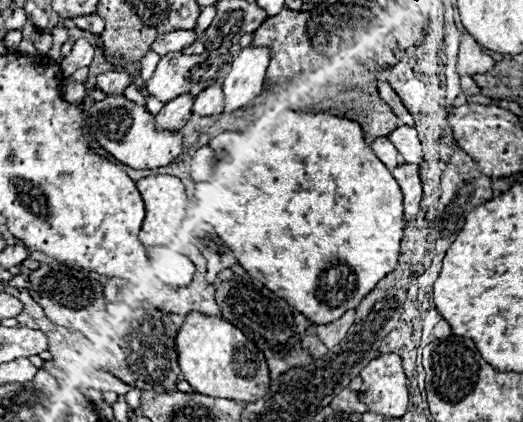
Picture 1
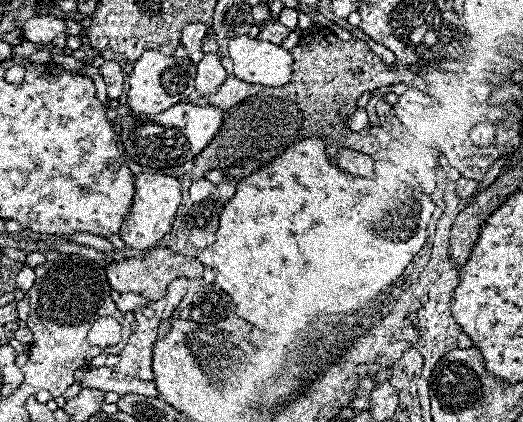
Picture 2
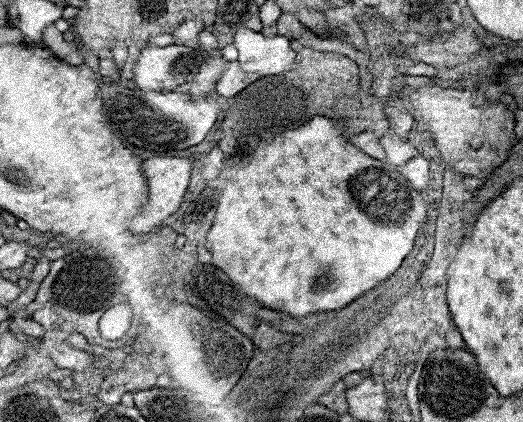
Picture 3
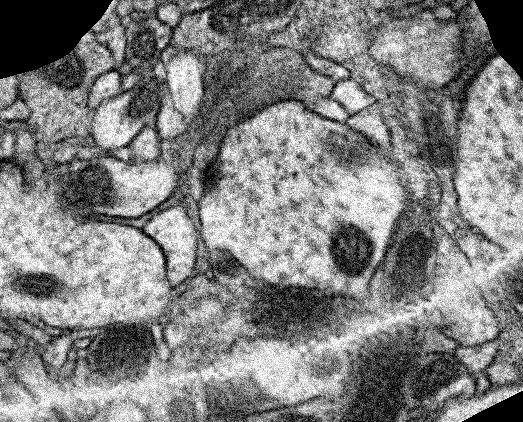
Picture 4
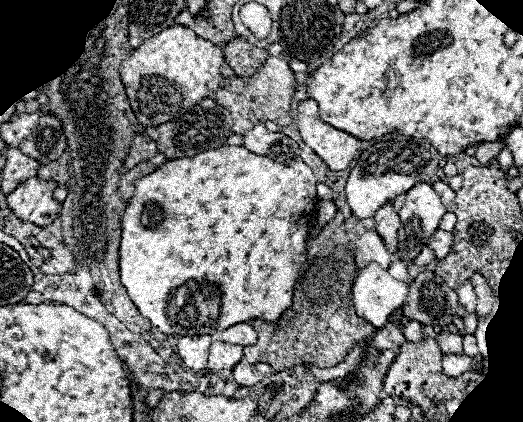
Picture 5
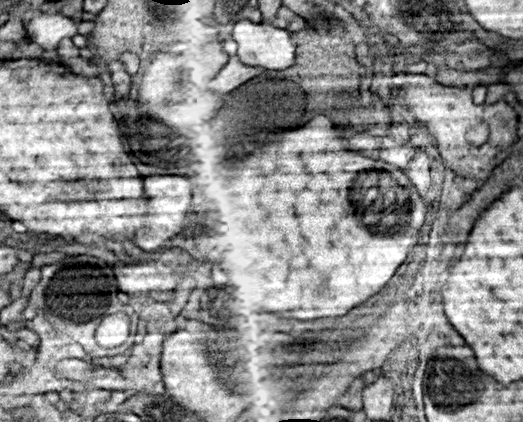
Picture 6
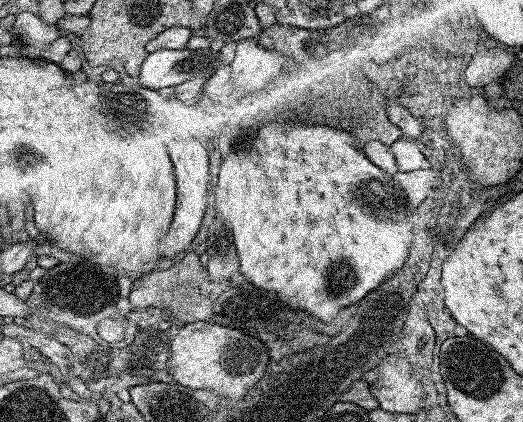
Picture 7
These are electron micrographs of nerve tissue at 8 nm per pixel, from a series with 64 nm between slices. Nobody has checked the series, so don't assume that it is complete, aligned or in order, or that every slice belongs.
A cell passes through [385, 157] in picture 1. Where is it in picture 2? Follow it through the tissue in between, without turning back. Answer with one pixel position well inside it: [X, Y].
[357, 164]

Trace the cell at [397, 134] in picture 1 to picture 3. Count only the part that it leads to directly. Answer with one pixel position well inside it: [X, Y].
[398, 151]

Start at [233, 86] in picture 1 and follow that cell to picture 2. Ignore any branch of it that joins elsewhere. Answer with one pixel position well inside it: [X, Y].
[264, 63]

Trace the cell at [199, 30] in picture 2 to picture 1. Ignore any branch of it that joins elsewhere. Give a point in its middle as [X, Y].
[178, 40]

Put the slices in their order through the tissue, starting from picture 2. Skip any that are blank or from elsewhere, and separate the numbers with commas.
2, 6, 3, 5, 7, 4, 1

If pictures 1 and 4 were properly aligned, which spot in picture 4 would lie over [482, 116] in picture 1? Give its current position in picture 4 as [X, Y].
[409, 28]

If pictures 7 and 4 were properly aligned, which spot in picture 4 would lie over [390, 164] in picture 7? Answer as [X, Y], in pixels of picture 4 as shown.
[338, 112]

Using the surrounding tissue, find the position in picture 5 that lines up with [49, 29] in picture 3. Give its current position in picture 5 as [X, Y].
[508, 150]

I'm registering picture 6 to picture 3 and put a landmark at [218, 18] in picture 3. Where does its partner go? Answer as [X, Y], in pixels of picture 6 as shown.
[217, 10]

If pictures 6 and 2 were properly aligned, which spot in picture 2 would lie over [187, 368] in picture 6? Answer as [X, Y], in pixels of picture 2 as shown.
[180, 368]

